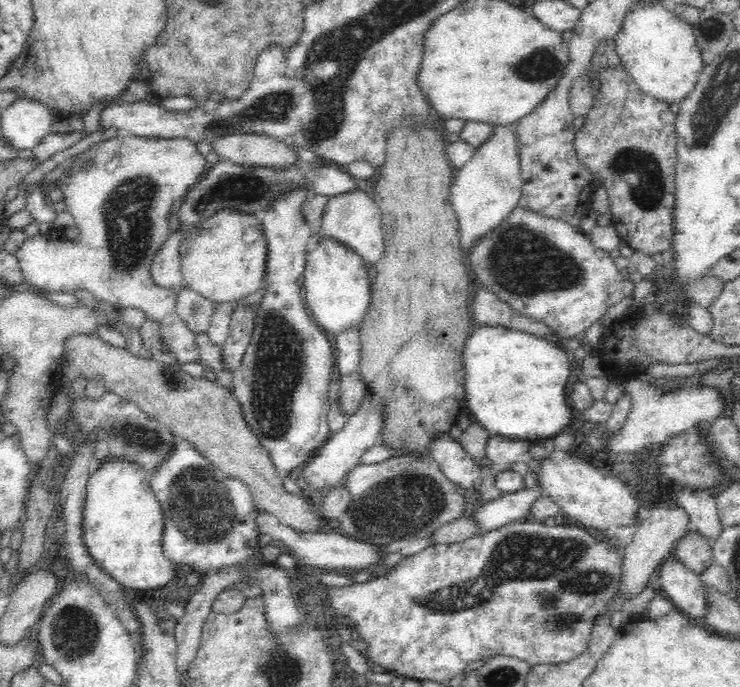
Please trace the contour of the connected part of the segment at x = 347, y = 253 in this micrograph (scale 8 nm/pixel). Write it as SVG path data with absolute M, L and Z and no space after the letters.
M332 235L322 236L314 248L305 252L303 264L304 296L310 314L332 337L349 326L358 325L370 304L368 265L346 243Z

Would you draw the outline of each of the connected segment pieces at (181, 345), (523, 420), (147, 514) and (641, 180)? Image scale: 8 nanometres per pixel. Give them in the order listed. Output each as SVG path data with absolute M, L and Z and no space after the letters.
M121 133L106 141L101 140L89 150L72 158L57 180L56 187L64 193L64 202L72 214L80 234L74 241L52 240L47 234L30 232L15 252L23 280L42 291L70 292L87 290L98 300L104 300L116 309L138 308L146 318L155 320L159 326L159 340L163 340L176 357L176 364L200 360L194 331L176 314L177 291L156 286L150 276L150 265L162 245L169 239L172 206L195 185L200 176L209 170L205 154L197 143L188 137L156 138Z
M474 326L466 340L463 358L465 367L465 398L470 413L491 435L500 435L528 442L540 442L560 434L566 426L574 426L577 412L568 404L566 384L570 378L570 351L558 348L546 339L504 326Z
M110 460L91 469L83 515L82 533L90 555L129 591L154 590L174 580L178 566L166 557L162 543L165 514L141 466Z
M610 68L610 70L604 70L604 72L600 72L599 80L601 88L598 94L594 95L592 109L585 118L582 128L576 133L575 152L577 153L577 158L581 161L582 165L588 167L590 172L595 174L595 177L600 177L600 179L602 179L602 186L605 188L609 198L610 212L614 217L612 225L616 228L621 240L627 242L635 251L642 251L649 255L654 255L657 252L664 252L664 250L668 250L674 246L675 225L677 224L674 212L674 210L676 210L675 167L678 163L677 136L675 128L675 119L677 116L670 112L668 103L662 103L654 99L652 96L646 95L642 90L639 90L639 86L626 69Z

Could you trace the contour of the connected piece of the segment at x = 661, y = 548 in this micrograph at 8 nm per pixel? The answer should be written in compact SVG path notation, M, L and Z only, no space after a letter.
M657 505L645 511L642 521L633 534L632 542L624 548L625 568L623 569L623 588L621 592L629 596L627 601L635 598L647 588L648 580L657 571L657 566L673 558L675 544L680 542L692 528L690 514L688 514L688 511L682 505L676 505L674 508L672 506Z

